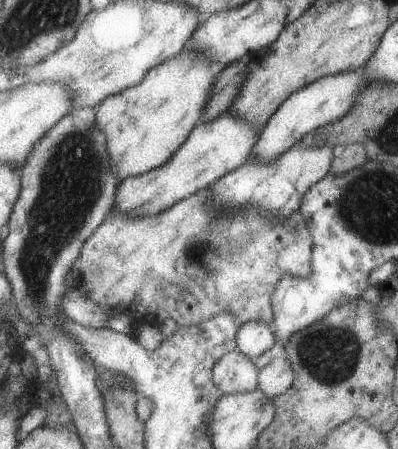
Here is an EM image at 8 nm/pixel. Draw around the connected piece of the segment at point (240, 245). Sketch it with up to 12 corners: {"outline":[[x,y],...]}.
{"outline":[[301,211],[111,212],[83,293],[109,317],[273,326],[314,272]]}

